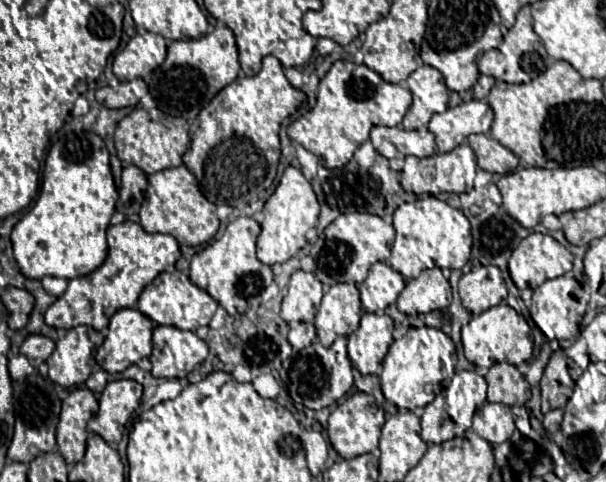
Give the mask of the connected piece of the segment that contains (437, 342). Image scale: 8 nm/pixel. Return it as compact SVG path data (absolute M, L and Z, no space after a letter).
M428 326L410 328L402 338L394 340L382 362L380 380L384 398L404 410L416 410L420 406L424 408L436 396L428 394L426 386L440 384L442 388L446 388L454 374L454 368L456 368L456 346L450 336L446 336L438 328Z

